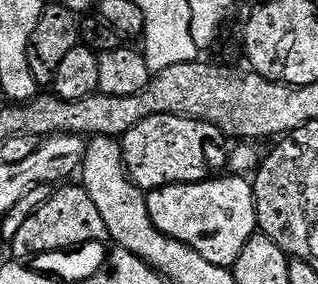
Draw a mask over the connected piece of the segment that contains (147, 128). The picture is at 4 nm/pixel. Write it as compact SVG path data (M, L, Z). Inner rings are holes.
M177 115L150 117L146 121L142 121L142 125L134 125L134 129L130 129L130 133L123 135L124 168L128 171L128 178L145 193L157 191L159 187L169 187L175 183L198 183L209 174L208 150L216 142L221 142L221 139L222 136L217 127L197 119L187 119Z

